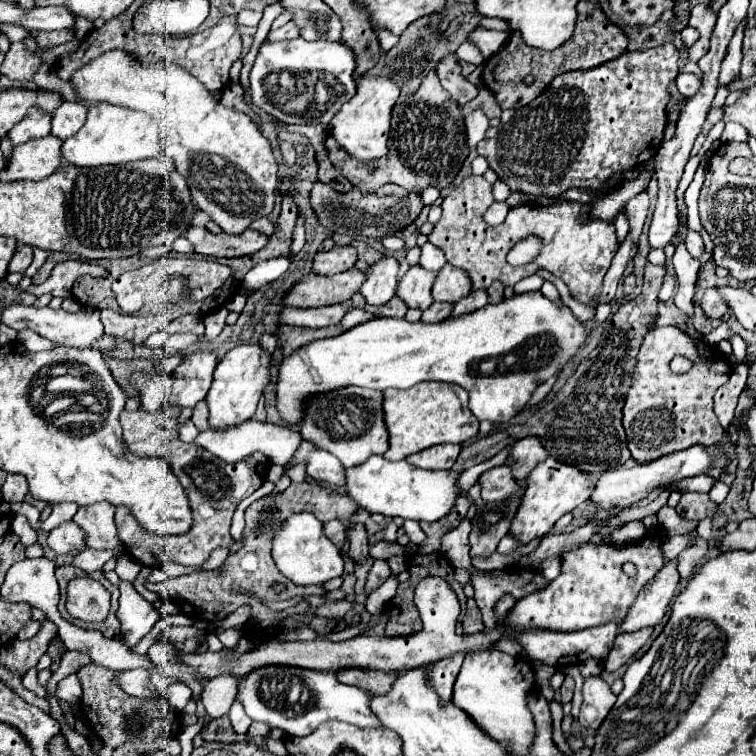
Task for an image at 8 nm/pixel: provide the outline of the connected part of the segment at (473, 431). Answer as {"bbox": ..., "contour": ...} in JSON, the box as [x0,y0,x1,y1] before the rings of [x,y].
{"bbox":[382,382,478,462],"contour":[[[420,382],[408,390],[384,390],[382,408],[384,408],[384,424],[388,428],[388,444],[390,444],[384,458],[392,460],[392,462],[404,460],[406,456],[416,454],[434,444],[442,444],[442,442],[462,444],[464,440],[474,438],[478,434],[478,420],[476,420],[476,416],[472,416],[470,408],[468,408],[468,392],[464,392],[464,388],[454,386],[454,384]]]}

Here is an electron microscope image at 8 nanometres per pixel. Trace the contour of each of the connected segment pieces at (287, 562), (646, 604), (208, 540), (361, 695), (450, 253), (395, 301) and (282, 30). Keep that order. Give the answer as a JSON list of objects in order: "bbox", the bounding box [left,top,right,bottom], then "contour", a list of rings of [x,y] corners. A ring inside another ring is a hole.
[{"bbox":[272,512,344,586],"contour":[[[300,512],[284,522],[284,528],[280,528],[280,532],[276,532],[276,536],[272,538],[272,558],[278,570],[298,586],[324,584],[330,578],[342,576],[344,572],[340,550],[324,536],[322,522],[316,520],[316,516],[312,516],[310,512]]]},{"bbox":[618,560,680,634],"contour":[[[676,560],[664,564],[664,568],[636,596],[624,622],[618,626],[620,628],[618,634],[636,632],[640,628],[650,628],[660,624],[678,588],[678,580],[680,580],[680,574],[676,570]]]},{"bbox":[116,406,268,566],"contour":[[[166,406],[156,414],[148,414],[144,410],[136,412],[124,410],[120,414],[120,424],[124,428],[124,442],[128,450],[136,456],[164,458],[170,472],[176,474],[176,478],[184,486],[184,492],[188,494],[188,502],[192,508],[192,528],[184,536],[156,536],[144,532],[144,528],[140,528],[136,520],[132,520],[128,508],[124,506],[116,508],[118,538],[124,544],[126,552],[143,566],[154,566],[156,558],[160,558],[162,562],[176,562],[182,566],[202,566],[214,548],[232,546],[234,540],[230,538],[228,530],[236,506],[264,484],[264,472],[268,466],[268,458],[264,454],[256,452],[242,462],[228,464],[218,456],[212,456],[210,452],[198,448],[192,442],[186,444],[178,440],[178,422],[176,422],[178,414],[180,408],[174,406]]]},{"bbox":[238,666,382,738],"contour":[[[264,666],[240,680],[238,700],[252,720],[268,722],[270,726],[282,728],[286,734],[296,738],[312,734],[318,724],[328,720],[342,720],[358,728],[382,728],[380,720],[376,720],[374,712],[370,710],[370,696],[358,686],[340,684],[332,672],[304,670],[294,666]],[[274,676],[276,690],[272,694],[270,682],[274,682]]]},{"bbox":[428,176,618,304],"contour":[[[468,176],[458,188],[454,188],[442,202],[442,218],[434,224],[428,240],[442,248],[446,260],[468,272],[472,280],[472,290],[490,288],[494,280],[500,280],[504,286],[516,286],[522,278],[536,274],[538,268],[552,272],[562,278],[570,288],[572,296],[590,304],[592,296],[596,296],[602,288],[602,278],[610,268],[610,262],[618,250],[618,238],[612,222],[590,220],[586,212],[590,204],[566,202],[560,206],[540,206],[540,204],[522,204],[508,212],[508,218],[492,228],[484,222],[484,212],[494,202],[492,185],[482,176]],[[528,236],[538,236],[544,246],[540,254],[526,266],[510,266],[506,262],[506,254]]]},{"bbox":[364,296,406,318],"contour":[[[394,296],[388,304],[384,304],[384,306],[364,306],[364,310],[366,312],[370,312],[370,314],[374,314],[374,316],[392,316],[392,318],[404,318],[404,314],[406,314],[406,304],[398,298],[398,296]]]},{"bbox":[268,20,300,40],"contour":[[[290,20],[288,24],[280,26],[278,30],[270,30],[268,38],[270,40],[290,40],[290,38],[298,38],[300,36],[300,30],[296,28],[296,24]]]}]

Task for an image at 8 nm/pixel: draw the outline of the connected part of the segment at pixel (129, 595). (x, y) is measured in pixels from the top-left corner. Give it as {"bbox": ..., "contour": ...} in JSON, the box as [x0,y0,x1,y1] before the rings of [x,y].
{"bbox":[118,580,158,648],"contour":[[[120,580],[120,610],[118,618],[122,624],[122,640],[128,648],[136,646],[158,622],[158,612],[148,600],[144,600],[130,582]]]}

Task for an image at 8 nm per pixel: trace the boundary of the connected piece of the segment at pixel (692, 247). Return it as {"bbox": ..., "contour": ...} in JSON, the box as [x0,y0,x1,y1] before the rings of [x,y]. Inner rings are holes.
{"bbox":[684,230,704,258],"contour":[[[688,230],[686,232],[686,238],[684,238],[684,242],[686,242],[686,250],[694,256],[694,258],[700,258],[700,254],[704,252],[704,244],[702,244],[702,236],[698,234],[698,232],[692,232],[692,230]]]}

